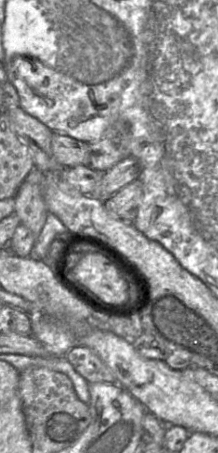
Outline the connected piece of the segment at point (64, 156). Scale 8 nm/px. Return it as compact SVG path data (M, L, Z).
M53 132L52 152L63 167L88 165L89 143Z

